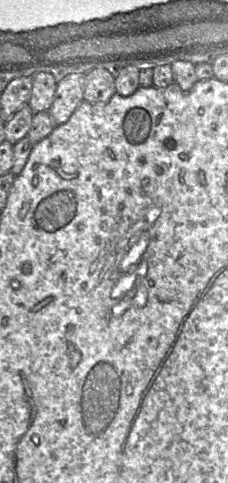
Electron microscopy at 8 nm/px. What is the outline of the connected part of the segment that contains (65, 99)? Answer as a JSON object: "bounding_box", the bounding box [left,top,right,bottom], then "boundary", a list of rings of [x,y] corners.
{"bounding_box":[50,74,85,126],"boundary":[[[71,74],[58,84],[51,105],[50,116],[56,126],[66,123],[84,100],[85,75]]]}

